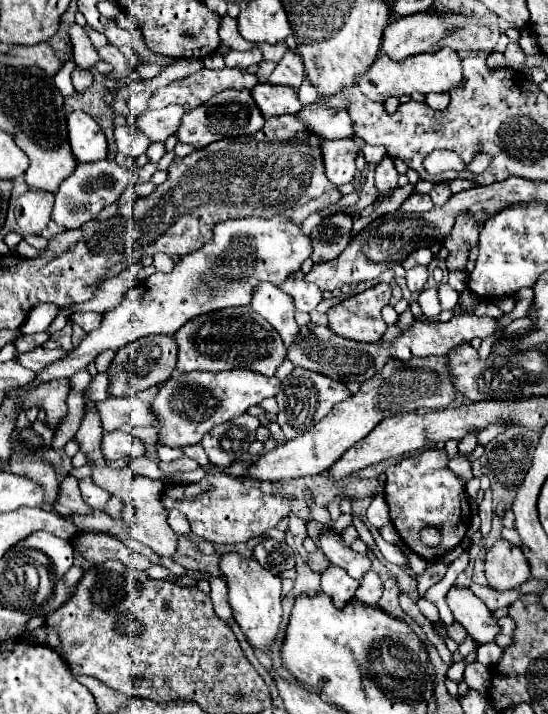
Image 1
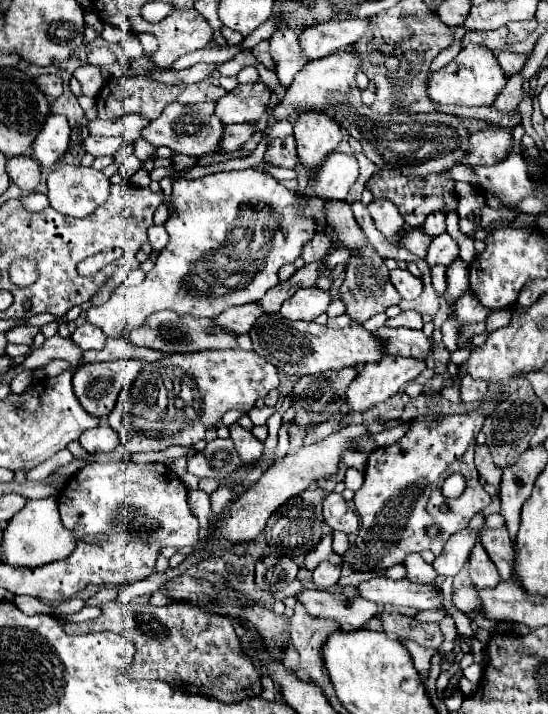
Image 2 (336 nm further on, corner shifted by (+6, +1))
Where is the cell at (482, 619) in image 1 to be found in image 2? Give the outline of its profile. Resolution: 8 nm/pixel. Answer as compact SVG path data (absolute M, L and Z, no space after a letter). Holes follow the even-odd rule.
M412 553L410 557L406 557L404 565L408 569L408 579L410 581L424 583L424 585L436 585L436 581L438 581L436 569L430 563L426 563L418 553Z

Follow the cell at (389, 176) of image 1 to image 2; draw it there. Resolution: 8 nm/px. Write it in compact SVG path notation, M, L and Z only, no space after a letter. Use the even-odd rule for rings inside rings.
M376 197L370 205L368 205L368 211L378 227L378 231L390 239L390 241L396 241L404 229L404 221L402 221L402 215L398 213L398 207L388 201L388 199L382 199L382 197Z

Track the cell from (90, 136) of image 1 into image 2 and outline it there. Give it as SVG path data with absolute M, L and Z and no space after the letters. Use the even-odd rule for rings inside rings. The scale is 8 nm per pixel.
M50 115L38 141L34 141L34 159L42 167L54 167L54 163L66 153L70 147L70 125L62 115Z

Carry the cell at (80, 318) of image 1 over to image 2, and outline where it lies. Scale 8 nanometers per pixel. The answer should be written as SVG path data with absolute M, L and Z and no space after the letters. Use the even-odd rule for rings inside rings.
M84 323L72 333L72 341L80 349L102 349L102 345L106 343L106 335L102 335L102 331L96 325Z

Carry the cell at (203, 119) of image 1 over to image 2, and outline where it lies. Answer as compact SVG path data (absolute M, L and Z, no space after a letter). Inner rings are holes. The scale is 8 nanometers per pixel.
M174 103L168 105L158 119L150 121L146 125L146 131L142 131L142 137L150 141L154 147L168 147L174 153L186 153L186 155L208 155L208 153L218 153L220 151L220 141L224 135L224 123L216 117L214 105L204 103L204 105L182 105Z

